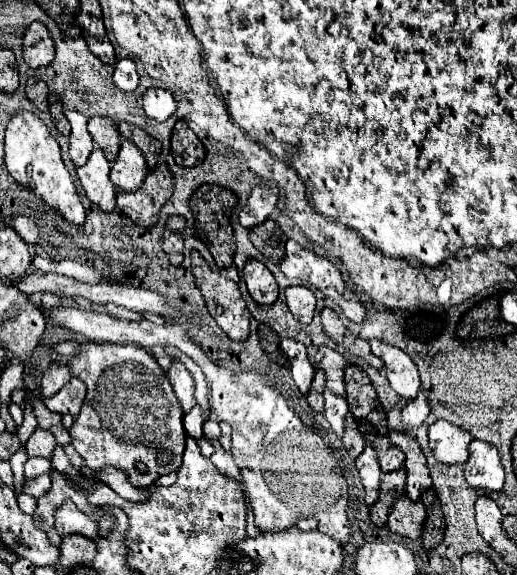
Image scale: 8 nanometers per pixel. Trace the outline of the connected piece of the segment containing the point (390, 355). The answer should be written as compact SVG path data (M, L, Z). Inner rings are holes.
M371 340L369 344L371 344L371 352L385 362L391 388L399 396L413 400L421 388L419 370L415 366L415 362L397 346L391 346L391 344L385 344L379 340Z

